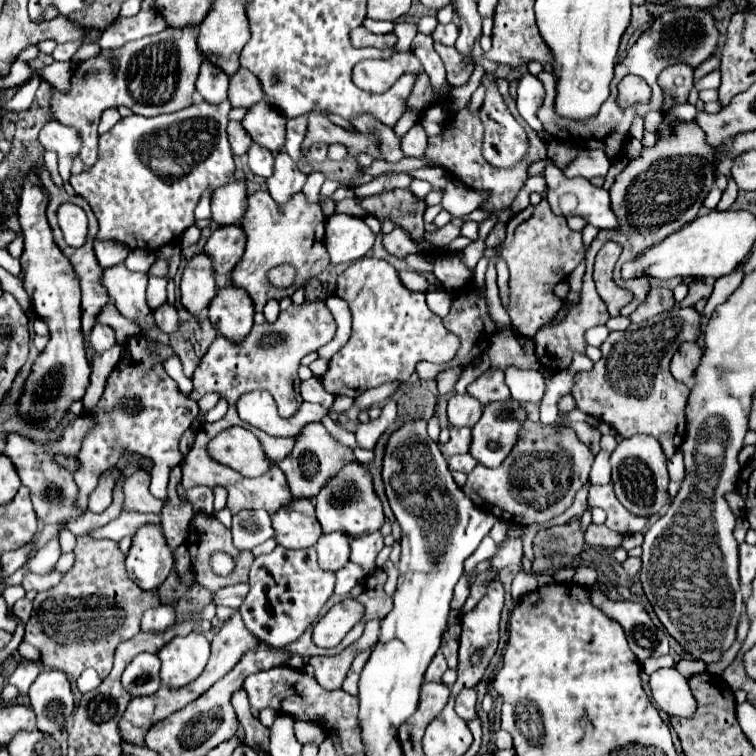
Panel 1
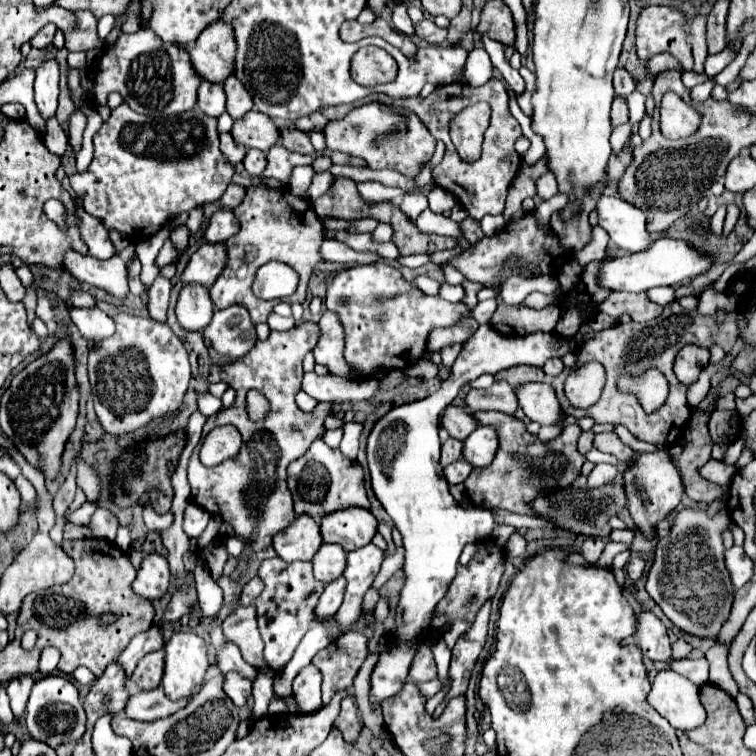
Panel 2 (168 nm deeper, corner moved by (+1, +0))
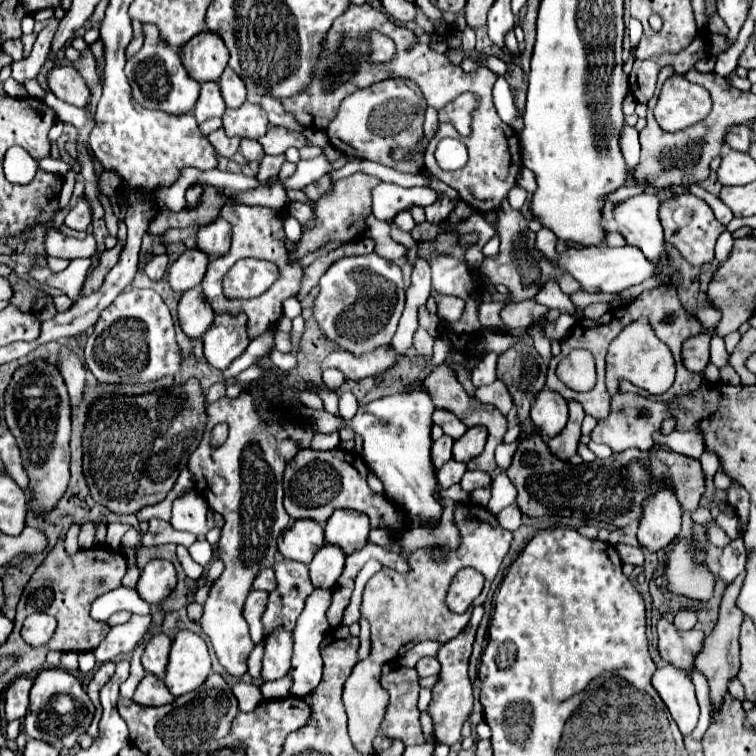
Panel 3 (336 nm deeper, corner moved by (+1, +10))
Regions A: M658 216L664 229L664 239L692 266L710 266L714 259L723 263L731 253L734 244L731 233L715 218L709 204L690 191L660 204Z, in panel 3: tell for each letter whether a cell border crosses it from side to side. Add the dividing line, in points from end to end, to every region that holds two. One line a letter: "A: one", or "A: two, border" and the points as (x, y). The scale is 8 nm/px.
A: two, border (725, 231), (717, 237), (713, 249), (714, 258)

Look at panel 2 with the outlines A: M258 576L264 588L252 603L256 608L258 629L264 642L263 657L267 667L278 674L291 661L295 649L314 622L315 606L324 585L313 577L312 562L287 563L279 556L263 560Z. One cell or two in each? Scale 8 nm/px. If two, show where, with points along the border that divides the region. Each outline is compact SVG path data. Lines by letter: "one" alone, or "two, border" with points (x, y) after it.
A: one

